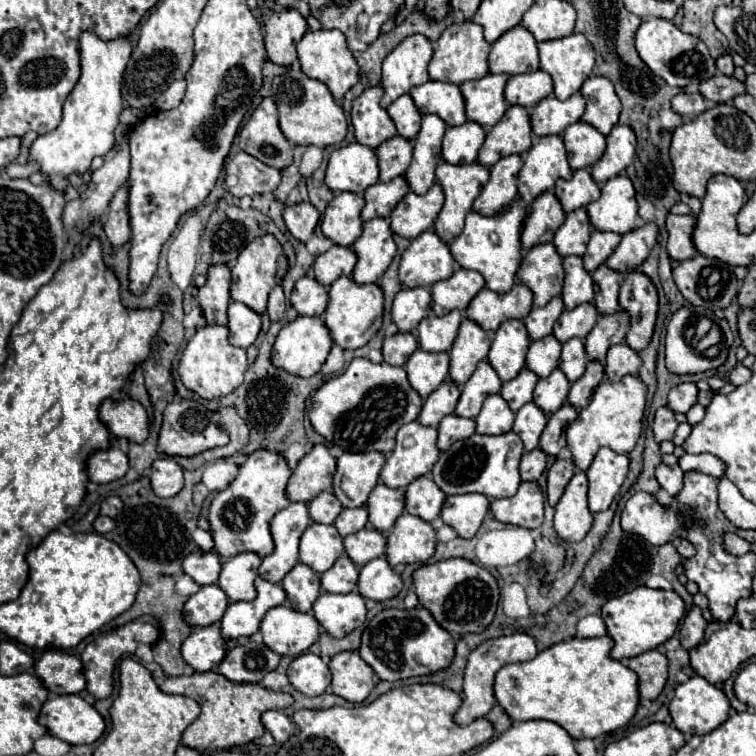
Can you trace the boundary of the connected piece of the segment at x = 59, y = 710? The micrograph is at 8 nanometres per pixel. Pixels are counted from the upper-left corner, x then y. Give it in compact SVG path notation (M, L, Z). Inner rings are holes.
M76 694L50 696L40 710L38 722L50 736L72 746L96 742L106 728L104 718L94 710L94 706Z

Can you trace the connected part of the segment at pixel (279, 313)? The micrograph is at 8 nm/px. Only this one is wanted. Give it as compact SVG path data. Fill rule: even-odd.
M274 286L270 296L268 296L268 316L272 322L280 320L284 316L286 304L284 304L284 294L282 294L282 286Z

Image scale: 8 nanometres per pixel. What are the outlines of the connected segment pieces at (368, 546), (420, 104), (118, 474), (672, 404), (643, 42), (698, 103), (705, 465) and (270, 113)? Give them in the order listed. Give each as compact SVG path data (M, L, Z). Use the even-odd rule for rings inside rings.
M366 526L360 532L344 538L344 550L346 550L348 558L358 568L362 568L366 562L380 558L384 554L384 542L386 542L384 534L380 534L372 526Z
M428 80L422 86L414 86L410 96L420 114L436 114L446 126L460 126L466 122L464 98L456 84Z
M110 444L104 450L94 450L86 460L86 472L90 482L108 484L122 478L128 470L126 454L116 446Z
M688 382L688 384L678 384L668 392L668 408L672 408L674 412L688 412L698 398L698 388L696 384Z
M644 18L642 24L636 30L636 38L634 40L636 40L638 56L652 70L652 74L664 78L668 82L668 86L684 88L684 86L688 86L688 84L692 84L696 80L704 82L704 80L708 80L708 78L718 74L716 62L710 56L706 44L700 38L682 32L670 20L664 20L664 18Z
M680 92L672 98L672 110L676 110L676 114L680 114L684 118L686 116L698 116L706 110L706 104L698 92L694 92L694 94Z
M684 454L678 458L678 464L684 472L694 470L694 472L704 472L716 478L722 478L726 470L726 464L712 454Z
M264 98L242 128L240 150L278 170L292 164L292 146L278 126L278 110L272 98Z

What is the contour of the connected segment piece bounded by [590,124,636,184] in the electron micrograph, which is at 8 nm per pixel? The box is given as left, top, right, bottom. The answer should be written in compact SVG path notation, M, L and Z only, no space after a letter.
M616 124L606 138L604 156L590 168L594 182L602 184L608 178L622 174L632 164L634 152L636 152L636 136L632 128Z

